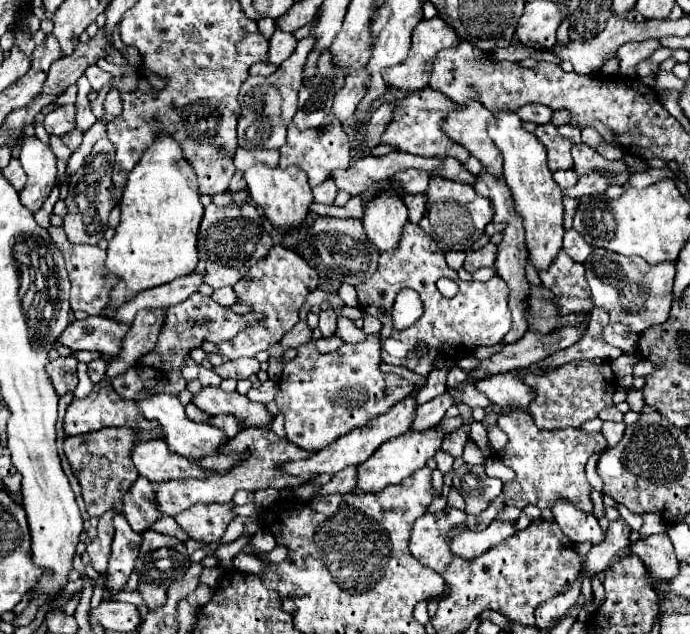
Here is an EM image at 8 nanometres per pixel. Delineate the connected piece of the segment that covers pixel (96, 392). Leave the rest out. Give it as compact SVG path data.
M100 382L94 386L94 390L78 400L74 398L72 404L68 406L66 410L66 418L64 418L64 430L66 430L66 436L76 436L76 434L86 434L86 432L92 432L92 430L100 430L102 426L130 426L130 428L138 428L138 430L156 430L160 428L158 422L152 422L152 420L146 420L140 410L136 408L136 402L134 400L126 400L126 398L120 398L116 394L116 390L108 384L108 382Z

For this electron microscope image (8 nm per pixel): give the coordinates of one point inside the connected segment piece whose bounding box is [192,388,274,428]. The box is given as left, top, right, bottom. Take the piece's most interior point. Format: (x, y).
(214, 401)

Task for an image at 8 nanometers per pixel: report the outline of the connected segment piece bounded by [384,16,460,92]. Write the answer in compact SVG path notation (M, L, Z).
M434 16L430 20L420 20L412 32L412 48L410 48L408 58L402 64L384 70L384 80L392 88L398 88L398 90L406 90L406 92L420 90L428 84L430 72L432 72L432 62L438 56L438 52L446 50L446 48L456 48L458 44L460 44L460 38L458 38L456 30L452 30L452 26L448 26L440 16Z

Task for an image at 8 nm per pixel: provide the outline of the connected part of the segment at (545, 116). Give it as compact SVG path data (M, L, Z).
M527 104L520 107L520 110L516 110L516 114L522 120L530 120L534 124L548 124L550 116L552 116L552 110L548 110L542 104Z

